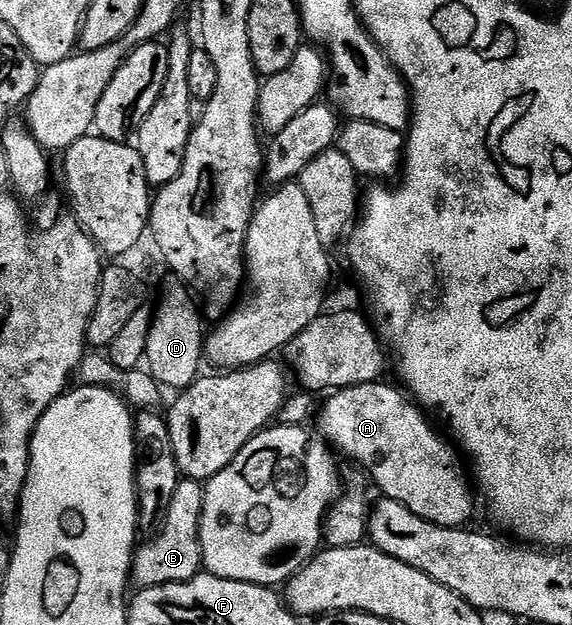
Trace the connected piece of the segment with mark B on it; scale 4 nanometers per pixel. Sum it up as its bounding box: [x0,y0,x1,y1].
[130,478,204,588]

